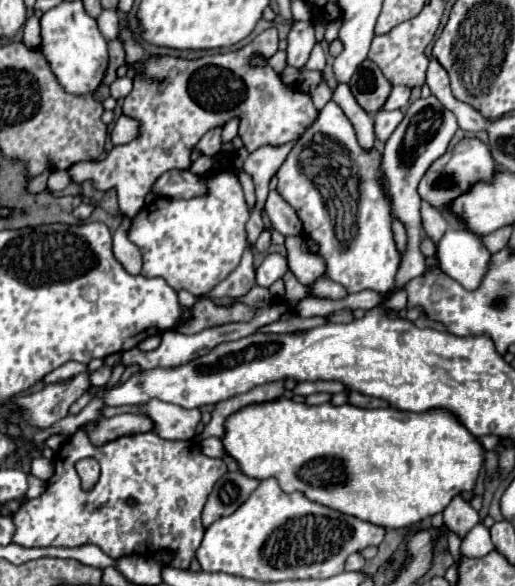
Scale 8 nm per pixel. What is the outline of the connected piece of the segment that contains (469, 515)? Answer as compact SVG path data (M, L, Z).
M456 496L448 508L444 510L444 524L448 530L456 532L460 538L466 536L466 532L476 526L480 522L480 516L478 512L466 502L462 500L462 496Z

